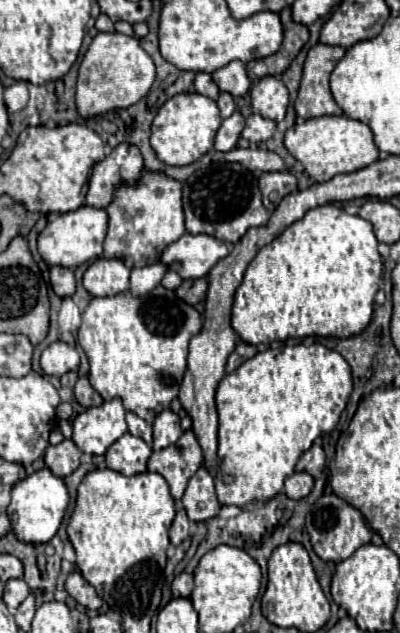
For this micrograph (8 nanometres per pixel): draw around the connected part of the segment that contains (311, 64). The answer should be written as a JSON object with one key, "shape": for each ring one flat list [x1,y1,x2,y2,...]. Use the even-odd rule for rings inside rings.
{"shape":[[316,44,308,50,304,62,304,74,298,90,298,98,294,102,296,114,300,118,316,118,316,116,340,116,342,110,334,102,328,78,334,66,344,56,344,48]]}

